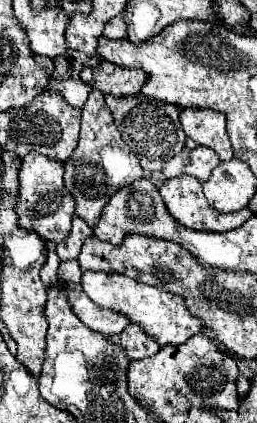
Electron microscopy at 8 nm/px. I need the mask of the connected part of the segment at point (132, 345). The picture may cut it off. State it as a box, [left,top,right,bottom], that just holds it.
[112,324,160,360]

